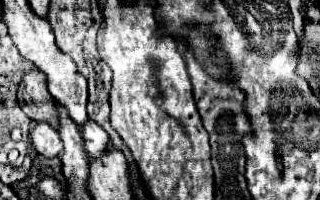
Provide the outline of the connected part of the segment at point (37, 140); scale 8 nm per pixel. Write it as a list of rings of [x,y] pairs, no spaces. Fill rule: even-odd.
[[[39,122],[35,126],[35,130],[31,132],[31,140],[33,140],[33,148],[37,150],[37,154],[45,158],[53,158],[63,152],[63,142],[59,138],[59,132],[51,128],[47,122]]]

